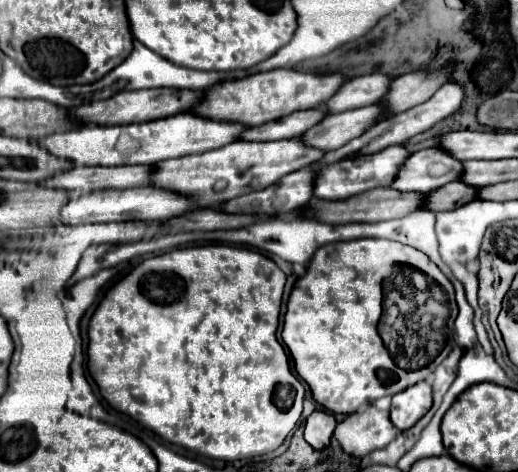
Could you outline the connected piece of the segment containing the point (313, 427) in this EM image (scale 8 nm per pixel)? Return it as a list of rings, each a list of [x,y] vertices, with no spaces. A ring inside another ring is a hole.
[[[315,411],[313,415],[309,415],[305,423],[305,441],[313,449],[325,449],[331,443],[335,427],[337,427],[337,421],[331,413]]]

